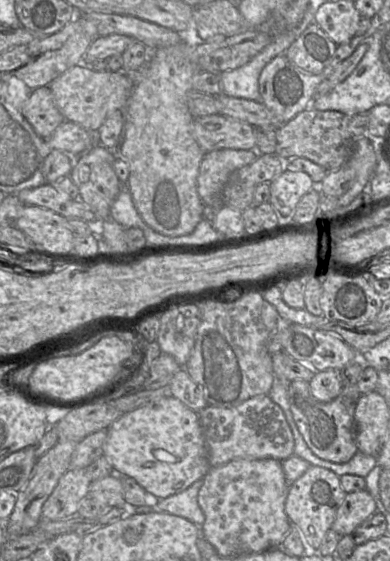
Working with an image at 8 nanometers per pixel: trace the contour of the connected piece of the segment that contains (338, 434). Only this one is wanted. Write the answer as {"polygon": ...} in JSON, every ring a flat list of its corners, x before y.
{"polygon":[[302,379,287,382,287,397,294,422,305,443,317,457,333,463,345,463,358,451,354,412,360,395,356,384,343,386,335,399,320,402,312,396,309,382]]}

